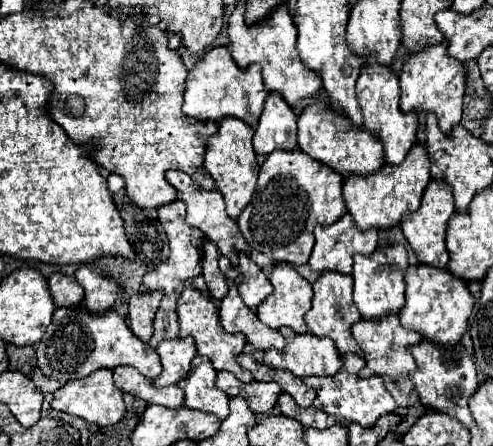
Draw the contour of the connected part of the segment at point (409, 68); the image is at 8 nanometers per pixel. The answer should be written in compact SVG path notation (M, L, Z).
M443 40L437 46L429 46L427 50L407 52L399 80L401 80L401 110L403 112L411 112L411 110L435 112L439 120L439 128L445 134L451 132L451 128L461 122L467 66L447 56L447 40Z

